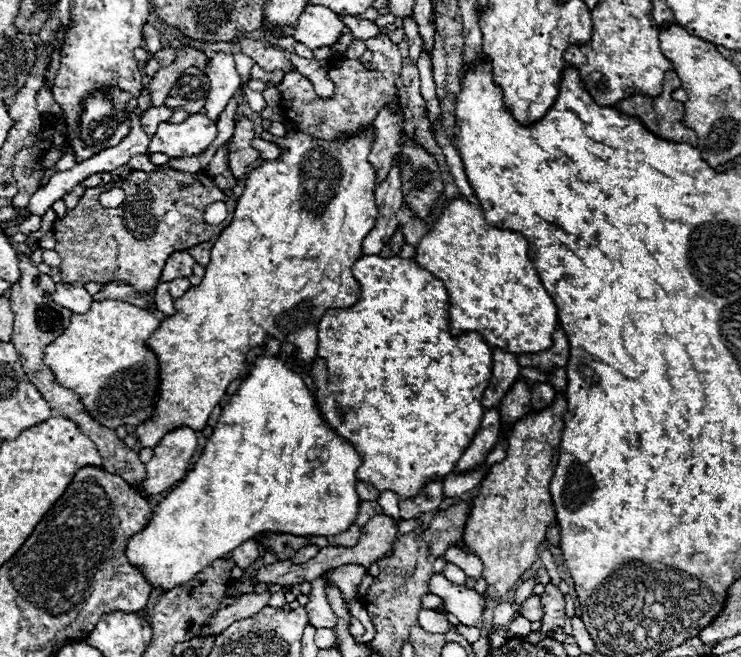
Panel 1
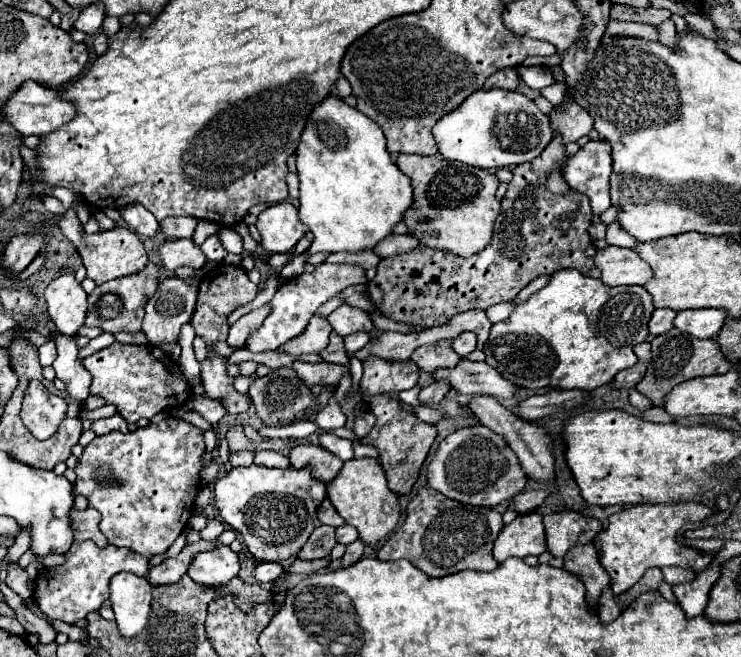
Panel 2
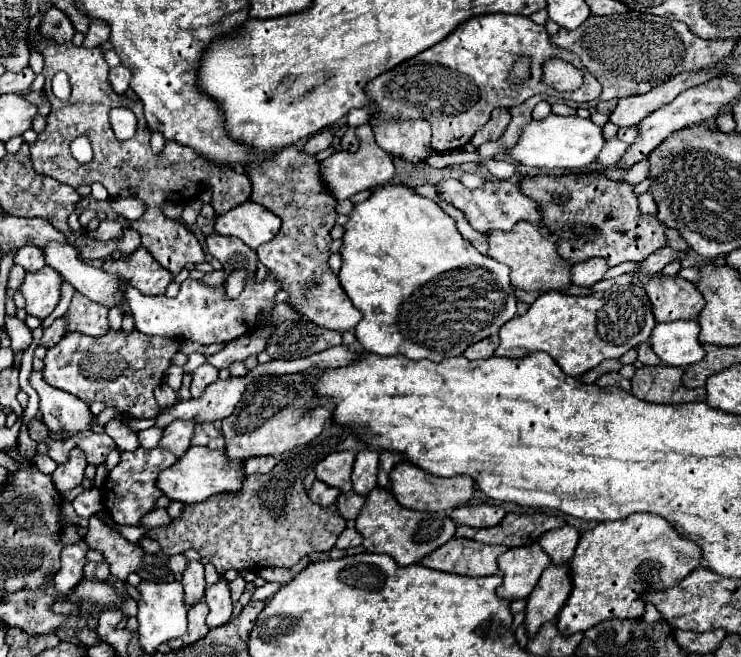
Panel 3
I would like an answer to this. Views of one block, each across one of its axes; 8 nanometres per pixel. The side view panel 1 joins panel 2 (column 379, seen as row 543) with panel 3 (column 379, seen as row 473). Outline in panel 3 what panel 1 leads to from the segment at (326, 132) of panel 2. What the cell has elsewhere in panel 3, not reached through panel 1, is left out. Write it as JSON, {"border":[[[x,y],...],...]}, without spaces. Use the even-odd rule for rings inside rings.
{"border":[[[388,184],[374,190],[366,202],[354,204],[344,230],[344,244],[340,248],[342,268],[338,278],[352,304],[362,312],[362,320],[354,334],[366,352],[378,356],[402,354],[410,360],[428,358],[432,362],[442,362],[498,334],[500,326],[516,316],[518,298],[510,282],[510,268],[480,254],[468,244],[458,232],[456,220],[434,200],[422,198],[406,186]]]}

